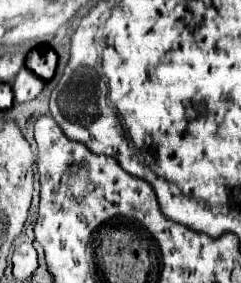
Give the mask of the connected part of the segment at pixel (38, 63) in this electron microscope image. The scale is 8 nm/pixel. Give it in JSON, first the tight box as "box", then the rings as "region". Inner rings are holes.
{"box":[26,46,56,82],"region":[[[38,46],[36,50],[32,50],[26,58],[26,68],[36,72],[36,76],[40,76],[44,82],[48,82],[54,76],[56,70],[56,54],[50,46]]]}

